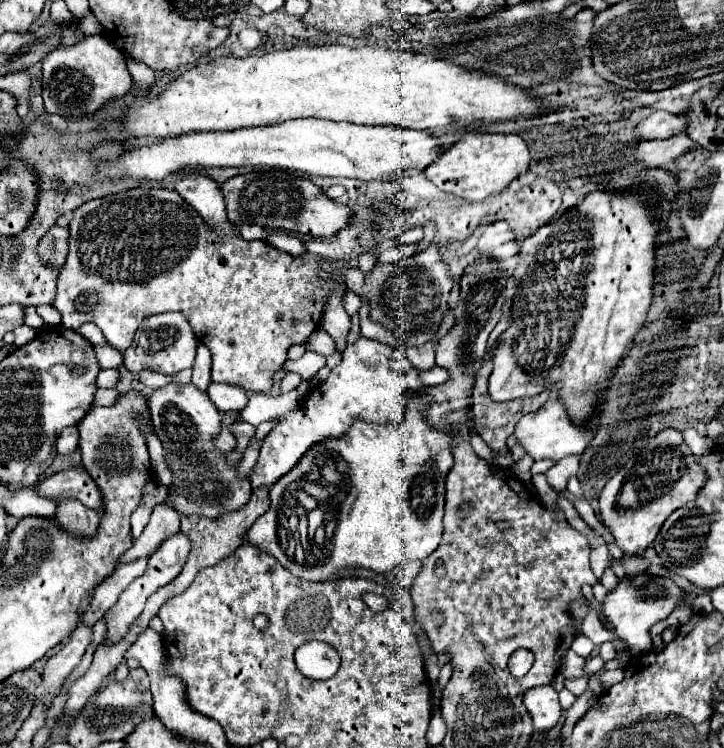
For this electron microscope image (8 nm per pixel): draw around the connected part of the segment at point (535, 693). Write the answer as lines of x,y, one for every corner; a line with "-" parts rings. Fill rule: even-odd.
540,685
532,687
524,693
524,705
534,721
536,731
548,731
554,725
558,725
562,707
558,701
558,693
552,685

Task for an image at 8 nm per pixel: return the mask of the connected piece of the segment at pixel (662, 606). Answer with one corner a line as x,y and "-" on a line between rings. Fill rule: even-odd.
636,575
620,579
618,587
612,589
602,605
606,619
616,629
618,637
630,647
634,655
648,653
652,647
652,639
648,635
650,627
658,621
664,621
680,603
686,603
686,593
670,579
670,577
656,577
656,575

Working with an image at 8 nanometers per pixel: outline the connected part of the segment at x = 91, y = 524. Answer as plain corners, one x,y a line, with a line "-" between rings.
62,499
56,509
56,523
60,527
72,531
74,535
94,535
100,521
100,513
96,509
86,507
78,499

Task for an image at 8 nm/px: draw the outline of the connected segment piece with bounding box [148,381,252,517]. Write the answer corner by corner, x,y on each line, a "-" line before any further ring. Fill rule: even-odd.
168,383
148,399
154,431
168,453
168,465
174,471
174,509
186,515
220,517
220,513
242,507
250,495
248,479
236,479
236,467
228,467
224,455
212,447
212,437
220,431
220,413
216,405
194,383

